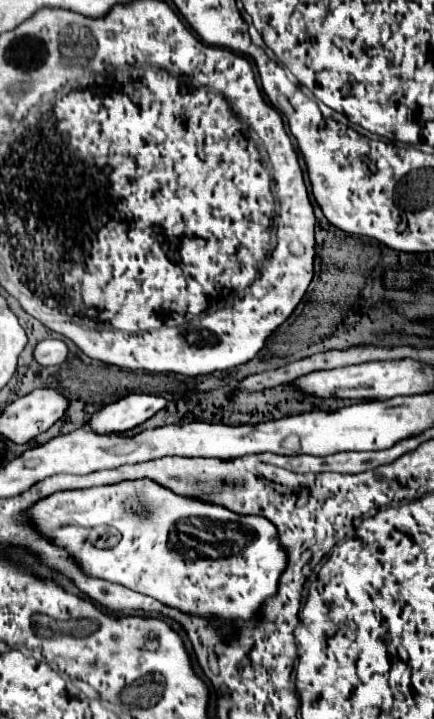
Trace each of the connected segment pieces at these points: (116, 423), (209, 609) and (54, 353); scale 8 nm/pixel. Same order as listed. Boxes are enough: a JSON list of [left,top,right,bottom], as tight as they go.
[[89,393,165,435],[25,479,289,637],[35,339,69,365]]

